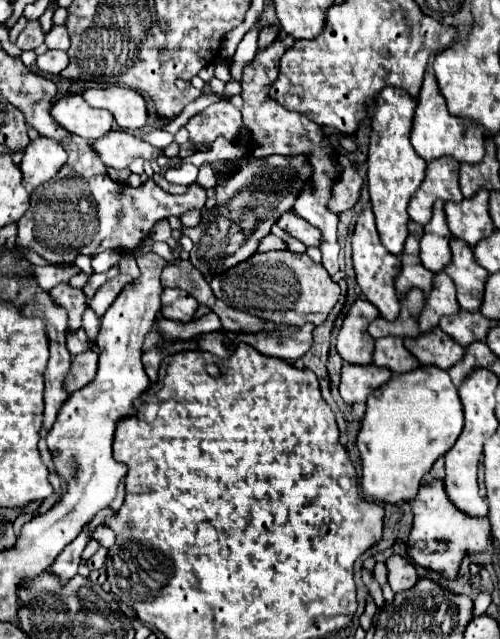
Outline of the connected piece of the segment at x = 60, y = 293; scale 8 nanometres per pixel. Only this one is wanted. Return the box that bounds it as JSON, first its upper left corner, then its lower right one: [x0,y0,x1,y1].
[51,284,85,334]

